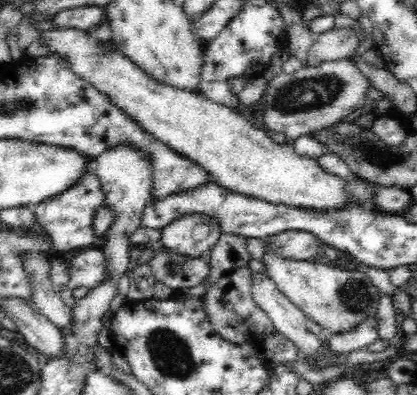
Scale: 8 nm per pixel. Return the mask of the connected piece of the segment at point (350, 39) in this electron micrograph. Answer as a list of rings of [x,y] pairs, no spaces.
[[[335,27],[318,36],[309,49],[308,67],[318,67],[325,61],[350,58],[361,43],[361,34],[353,27]]]

